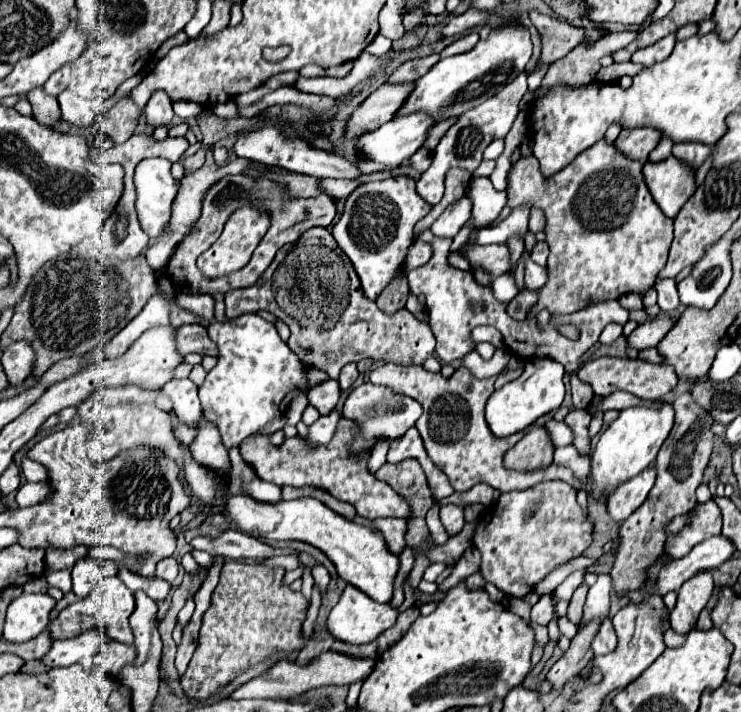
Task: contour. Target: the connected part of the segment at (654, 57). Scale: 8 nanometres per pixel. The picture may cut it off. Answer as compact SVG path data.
M669 34L669 36L661 38L659 42L655 42L653 46L647 46L647 48L641 48L641 50L637 50L637 52L633 54L631 62L643 64L643 66L653 66L655 62L661 62L661 60L665 60L665 58L667 58L667 56L673 52L675 44L677 44L677 38L675 38L675 34Z

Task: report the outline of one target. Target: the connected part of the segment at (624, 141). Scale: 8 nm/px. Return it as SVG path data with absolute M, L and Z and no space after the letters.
M625 128L615 140L615 146L629 158L645 162L649 152L659 144L659 140L661 134L655 128Z

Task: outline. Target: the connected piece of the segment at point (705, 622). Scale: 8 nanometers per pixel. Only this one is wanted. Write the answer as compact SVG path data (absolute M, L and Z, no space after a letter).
M715 584L715 588L713 588L713 594L711 594L711 598L709 598L709 602L707 602L707 606L702 610L696 628L700 630L709 630L711 628L711 610L713 610L713 606L717 604L717 596L719 596L719 592L721 592L721 584Z

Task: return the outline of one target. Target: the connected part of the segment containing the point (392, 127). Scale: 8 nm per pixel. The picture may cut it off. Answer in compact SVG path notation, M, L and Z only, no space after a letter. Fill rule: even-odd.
M415 112L405 116L395 116L391 122L383 124L381 128L363 134L363 138L357 138L357 150L363 158L375 160L385 166L399 166L403 160L411 158L427 140L427 132L435 126L435 120L427 112Z

